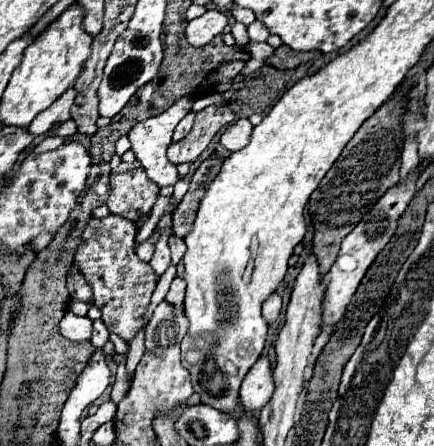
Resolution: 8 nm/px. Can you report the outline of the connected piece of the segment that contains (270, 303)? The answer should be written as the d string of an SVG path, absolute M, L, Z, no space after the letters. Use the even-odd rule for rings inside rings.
M272 293L272 295L264 301L264 305L262 305L262 317L264 317L268 323L272 323L272 321L278 319L280 309L282 309L282 299L280 299L278 293Z

